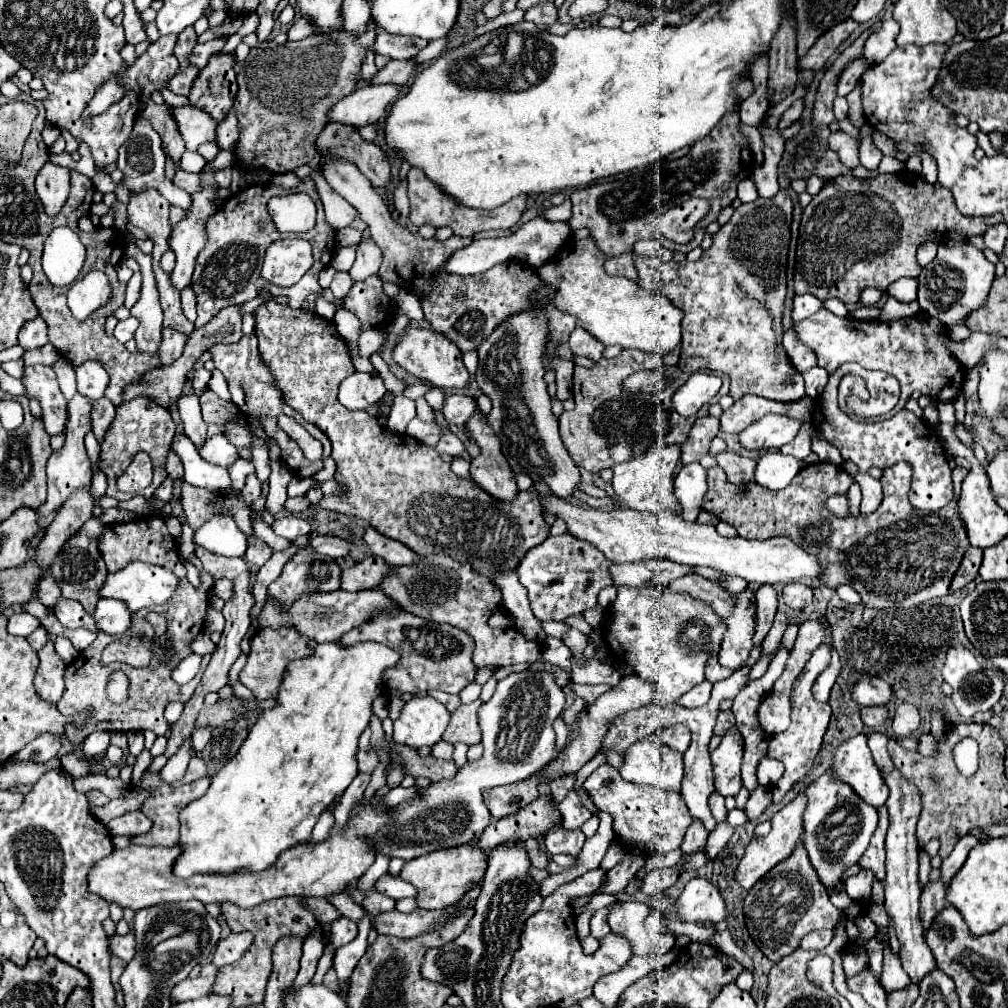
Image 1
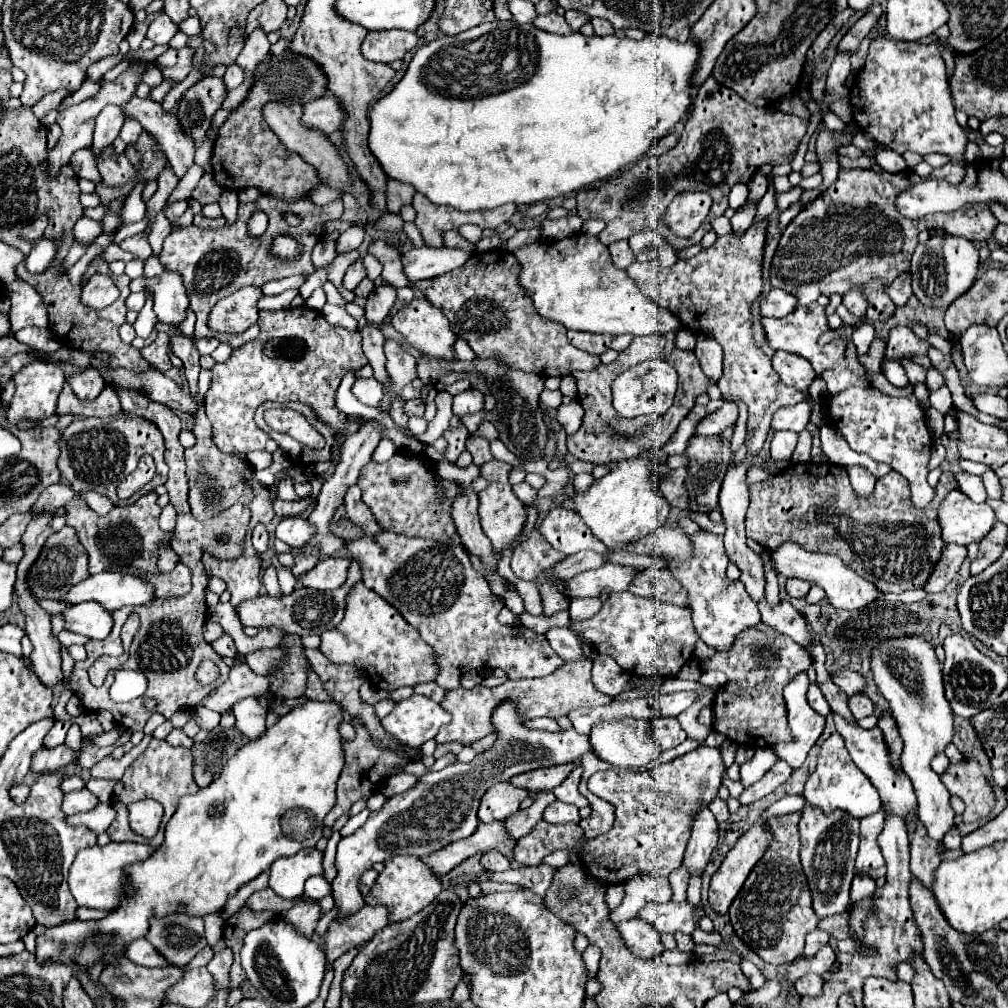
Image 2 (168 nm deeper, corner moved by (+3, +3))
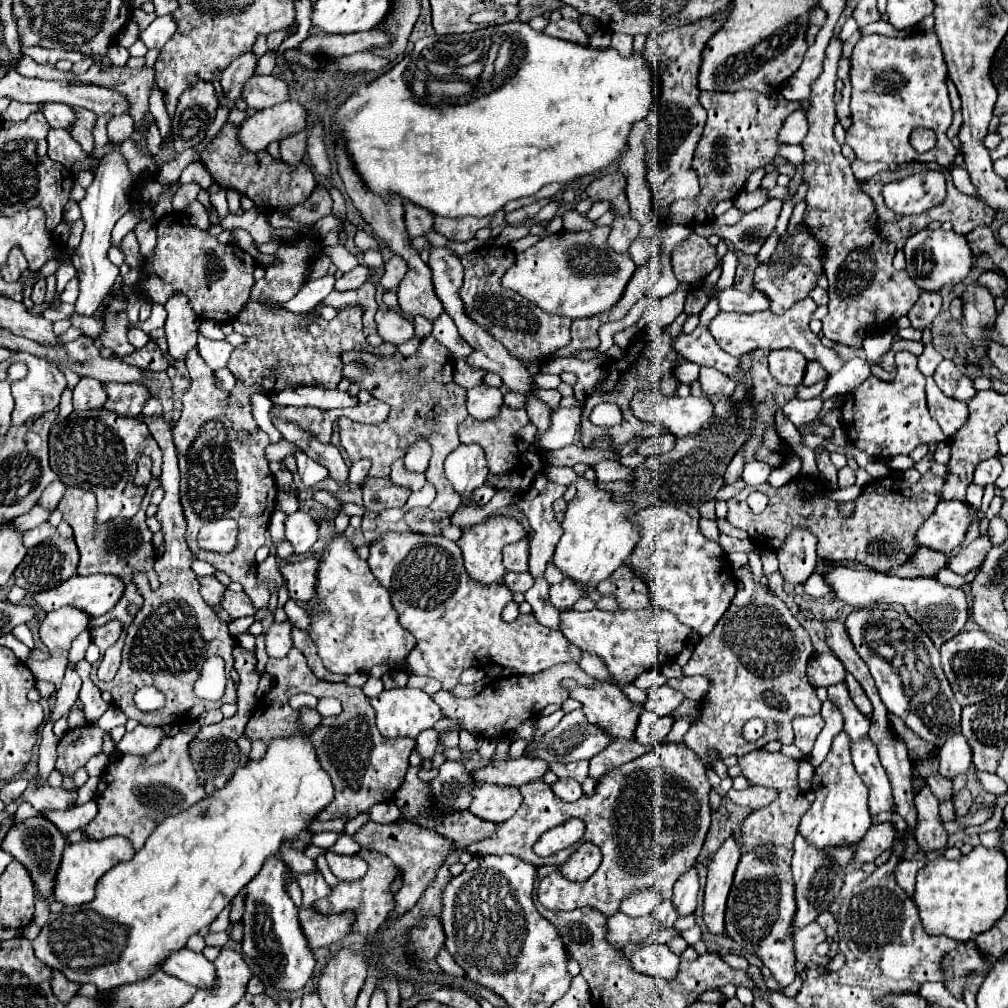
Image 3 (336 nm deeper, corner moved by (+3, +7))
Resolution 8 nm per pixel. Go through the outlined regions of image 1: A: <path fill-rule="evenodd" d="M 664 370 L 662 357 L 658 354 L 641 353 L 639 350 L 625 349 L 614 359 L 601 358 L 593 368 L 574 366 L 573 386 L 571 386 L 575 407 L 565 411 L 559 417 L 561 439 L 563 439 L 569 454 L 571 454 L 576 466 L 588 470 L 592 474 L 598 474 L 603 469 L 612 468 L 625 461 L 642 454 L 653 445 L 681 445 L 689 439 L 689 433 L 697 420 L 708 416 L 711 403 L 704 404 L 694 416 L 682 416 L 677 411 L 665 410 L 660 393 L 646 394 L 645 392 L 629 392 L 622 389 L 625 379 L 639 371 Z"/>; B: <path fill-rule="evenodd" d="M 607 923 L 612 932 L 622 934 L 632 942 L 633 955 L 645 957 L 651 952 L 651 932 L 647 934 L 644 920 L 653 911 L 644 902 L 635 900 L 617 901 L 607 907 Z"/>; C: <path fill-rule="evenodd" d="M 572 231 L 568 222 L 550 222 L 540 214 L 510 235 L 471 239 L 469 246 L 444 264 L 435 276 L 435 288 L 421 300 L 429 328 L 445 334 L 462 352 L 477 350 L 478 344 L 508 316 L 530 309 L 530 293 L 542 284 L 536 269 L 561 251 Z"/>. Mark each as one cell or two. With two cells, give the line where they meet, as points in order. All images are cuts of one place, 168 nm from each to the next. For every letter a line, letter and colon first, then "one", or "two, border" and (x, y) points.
A: one
B: one
C: two, border (535, 269), (521, 258), (511, 258), (496, 263), (480, 273), (460, 275), (442, 271)

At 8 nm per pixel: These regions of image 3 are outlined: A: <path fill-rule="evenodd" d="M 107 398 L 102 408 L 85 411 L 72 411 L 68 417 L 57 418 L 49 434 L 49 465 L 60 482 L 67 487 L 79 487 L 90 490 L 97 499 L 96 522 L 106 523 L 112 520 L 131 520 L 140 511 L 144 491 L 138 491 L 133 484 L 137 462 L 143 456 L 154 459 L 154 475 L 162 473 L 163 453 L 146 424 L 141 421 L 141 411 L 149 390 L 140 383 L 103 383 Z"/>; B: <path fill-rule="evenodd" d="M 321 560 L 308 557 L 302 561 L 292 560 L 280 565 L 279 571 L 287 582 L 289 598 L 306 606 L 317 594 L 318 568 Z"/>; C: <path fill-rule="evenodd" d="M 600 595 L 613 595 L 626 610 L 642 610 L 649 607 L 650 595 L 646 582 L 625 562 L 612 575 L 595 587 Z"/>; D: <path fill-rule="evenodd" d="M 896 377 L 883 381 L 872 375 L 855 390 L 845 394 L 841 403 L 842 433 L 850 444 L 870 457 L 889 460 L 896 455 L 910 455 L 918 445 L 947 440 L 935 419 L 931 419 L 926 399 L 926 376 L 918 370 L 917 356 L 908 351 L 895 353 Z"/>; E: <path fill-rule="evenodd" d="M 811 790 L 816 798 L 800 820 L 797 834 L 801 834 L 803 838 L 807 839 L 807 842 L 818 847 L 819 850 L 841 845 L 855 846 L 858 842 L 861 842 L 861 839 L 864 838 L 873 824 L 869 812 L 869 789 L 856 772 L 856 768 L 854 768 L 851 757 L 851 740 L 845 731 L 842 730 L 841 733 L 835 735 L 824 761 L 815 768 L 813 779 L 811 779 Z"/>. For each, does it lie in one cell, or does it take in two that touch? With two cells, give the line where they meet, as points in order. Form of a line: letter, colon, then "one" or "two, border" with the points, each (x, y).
A: two, border (100, 409), (111, 410), (127, 417), (139, 417)
B: one
C: one
D: one
E: one

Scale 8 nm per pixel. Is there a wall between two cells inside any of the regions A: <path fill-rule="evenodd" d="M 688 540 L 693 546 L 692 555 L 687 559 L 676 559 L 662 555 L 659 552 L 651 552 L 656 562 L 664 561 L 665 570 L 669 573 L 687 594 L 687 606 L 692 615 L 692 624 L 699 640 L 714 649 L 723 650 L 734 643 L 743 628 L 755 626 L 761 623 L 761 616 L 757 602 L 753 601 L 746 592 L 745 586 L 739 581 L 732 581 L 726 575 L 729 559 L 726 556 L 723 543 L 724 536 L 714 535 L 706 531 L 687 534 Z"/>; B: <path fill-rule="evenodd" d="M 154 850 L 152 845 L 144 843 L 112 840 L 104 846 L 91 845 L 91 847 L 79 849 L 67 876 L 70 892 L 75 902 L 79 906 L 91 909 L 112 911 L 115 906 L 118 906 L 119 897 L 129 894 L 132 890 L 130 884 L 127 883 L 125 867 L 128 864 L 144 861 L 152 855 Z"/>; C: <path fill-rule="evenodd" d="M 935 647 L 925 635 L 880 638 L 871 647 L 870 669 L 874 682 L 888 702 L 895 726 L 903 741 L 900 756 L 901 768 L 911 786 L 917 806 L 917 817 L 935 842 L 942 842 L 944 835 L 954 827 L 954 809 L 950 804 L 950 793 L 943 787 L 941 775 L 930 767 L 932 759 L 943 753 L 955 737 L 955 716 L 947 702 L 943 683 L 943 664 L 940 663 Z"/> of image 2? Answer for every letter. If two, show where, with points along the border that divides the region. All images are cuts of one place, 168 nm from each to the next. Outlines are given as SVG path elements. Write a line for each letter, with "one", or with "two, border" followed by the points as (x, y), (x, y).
A: one
B: one
C: one

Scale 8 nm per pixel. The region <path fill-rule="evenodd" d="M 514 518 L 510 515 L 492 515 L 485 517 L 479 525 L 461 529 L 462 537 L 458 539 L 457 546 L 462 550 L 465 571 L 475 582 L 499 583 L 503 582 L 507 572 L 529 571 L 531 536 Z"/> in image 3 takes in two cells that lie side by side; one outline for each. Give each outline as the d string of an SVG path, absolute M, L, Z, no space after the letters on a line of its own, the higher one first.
M492 515L492 517L485 517L479 525L461 529L462 537L458 539L457 546L462 550L465 571L470 574L471 579L475 579L475 582L484 584L503 582L507 573L503 566L504 546L518 542L519 539L527 536L522 523L514 518L510 515Z
M527 535L518 542L504 546L503 566L507 572L529 571L530 542L531 536Z

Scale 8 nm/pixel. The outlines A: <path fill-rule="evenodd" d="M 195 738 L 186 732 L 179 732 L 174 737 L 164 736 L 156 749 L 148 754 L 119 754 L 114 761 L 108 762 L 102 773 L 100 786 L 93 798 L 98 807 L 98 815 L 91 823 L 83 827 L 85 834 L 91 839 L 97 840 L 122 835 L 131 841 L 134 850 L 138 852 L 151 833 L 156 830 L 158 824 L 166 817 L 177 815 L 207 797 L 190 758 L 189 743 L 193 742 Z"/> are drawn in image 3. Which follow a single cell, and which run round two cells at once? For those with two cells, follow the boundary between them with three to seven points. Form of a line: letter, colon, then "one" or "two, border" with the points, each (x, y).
A: one

